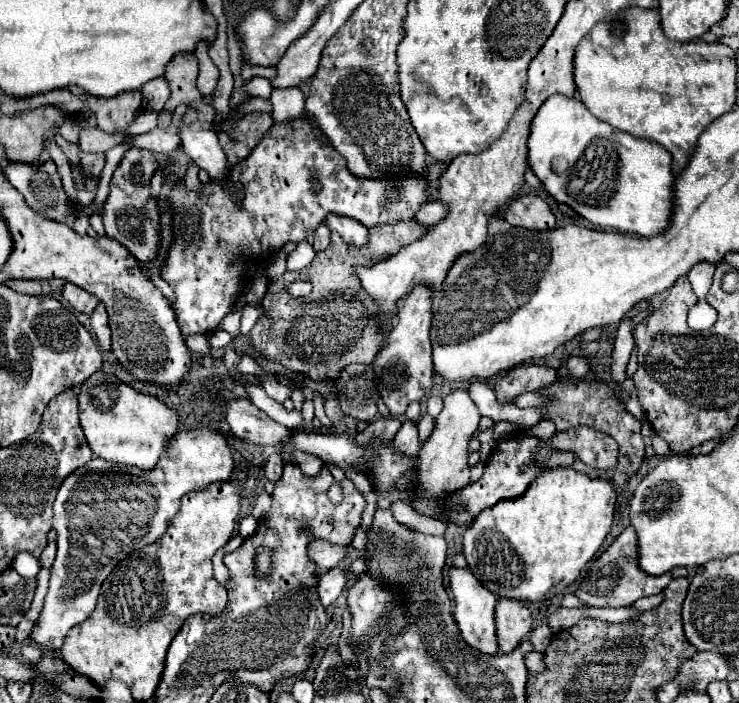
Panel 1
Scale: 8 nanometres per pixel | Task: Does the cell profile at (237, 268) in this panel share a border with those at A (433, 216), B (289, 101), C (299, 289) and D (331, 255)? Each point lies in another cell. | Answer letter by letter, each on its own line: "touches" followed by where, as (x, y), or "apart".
A: touches (417, 210)
B: touches (286, 120)
C: apart
D: touches (389, 224)

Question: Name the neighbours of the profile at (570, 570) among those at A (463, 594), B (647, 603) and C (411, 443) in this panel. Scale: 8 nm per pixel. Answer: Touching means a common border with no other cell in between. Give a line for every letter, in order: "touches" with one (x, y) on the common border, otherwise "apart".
A: touches (481, 583)
B: apart
C: apart

